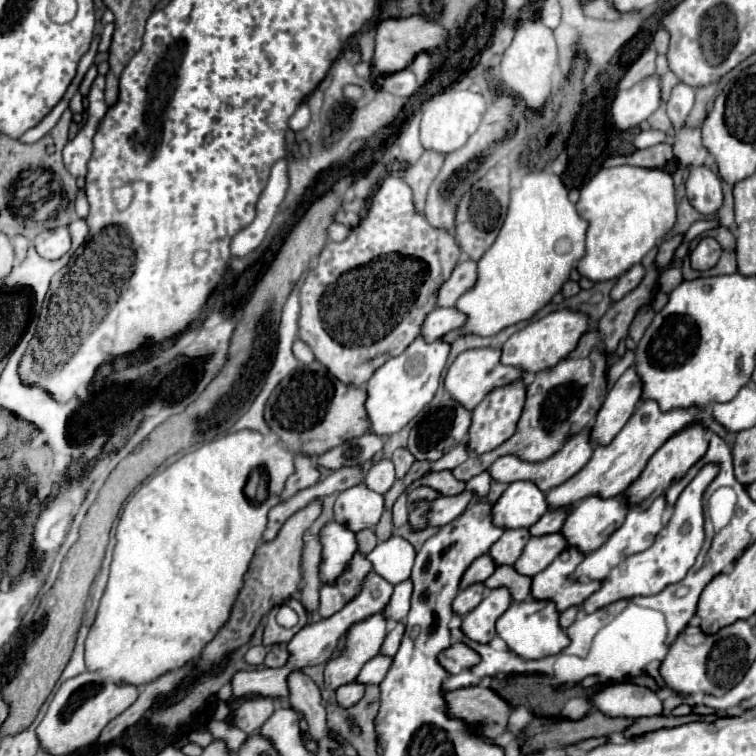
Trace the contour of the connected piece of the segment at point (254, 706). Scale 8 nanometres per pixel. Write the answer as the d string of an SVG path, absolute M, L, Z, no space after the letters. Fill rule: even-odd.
M260 698L260 700L250 700L244 702L238 710L236 710L236 718L234 724L244 730L246 734L258 732L262 722L266 722L266 718L270 718L270 714L274 712L276 704L272 698Z

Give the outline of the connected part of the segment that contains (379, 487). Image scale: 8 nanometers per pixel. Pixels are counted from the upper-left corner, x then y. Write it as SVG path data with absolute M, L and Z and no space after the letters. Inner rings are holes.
M378 460L370 468L370 472L366 474L364 484L378 494L386 494L390 490L390 486L394 484L394 480L396 480L394 478L394 464L390 460Z

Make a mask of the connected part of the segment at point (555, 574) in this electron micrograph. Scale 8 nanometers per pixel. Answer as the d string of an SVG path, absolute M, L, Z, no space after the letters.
M566 548L546 570L532 578L530 596L534 600L554 602L558 612L564 612L570 606L580 606L600 586L600 582L568 582L568 576L582 560L584 554L574 548Z

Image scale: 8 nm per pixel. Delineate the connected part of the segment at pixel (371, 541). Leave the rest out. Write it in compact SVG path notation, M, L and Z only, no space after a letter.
M360 530L358 534L356 534L356 540L358 540L358 552L360 554L370 554L372 552L372 548L376 546L376 536L374 536L374 532L372 530Z

